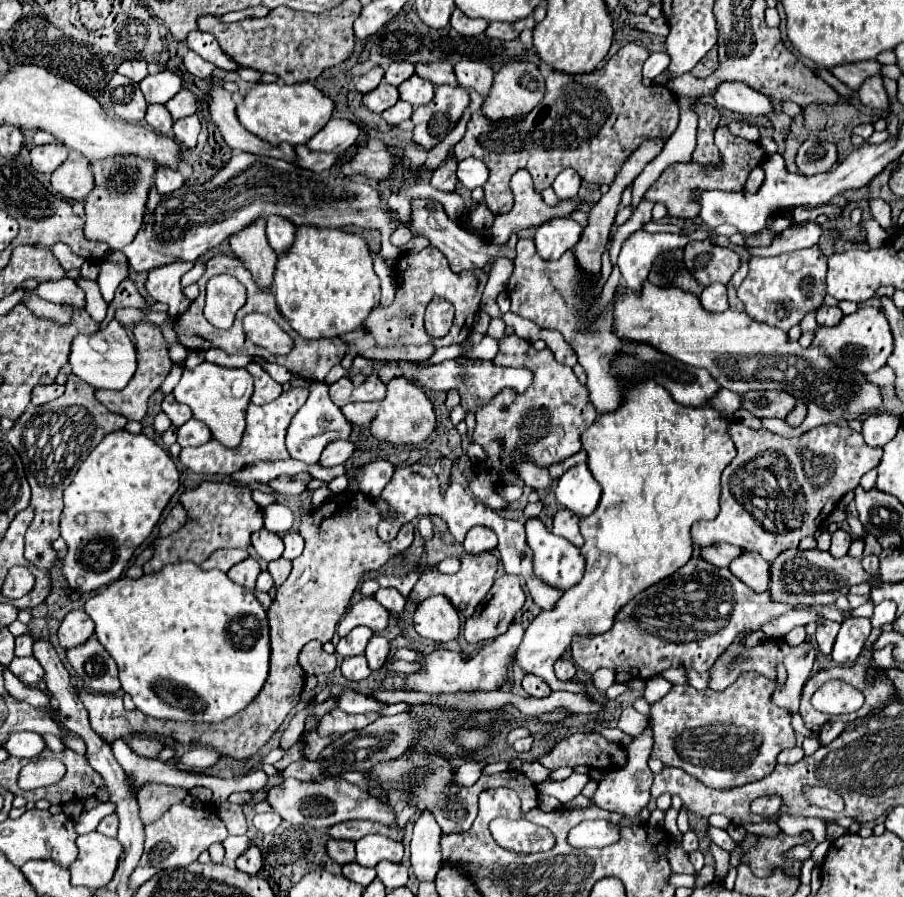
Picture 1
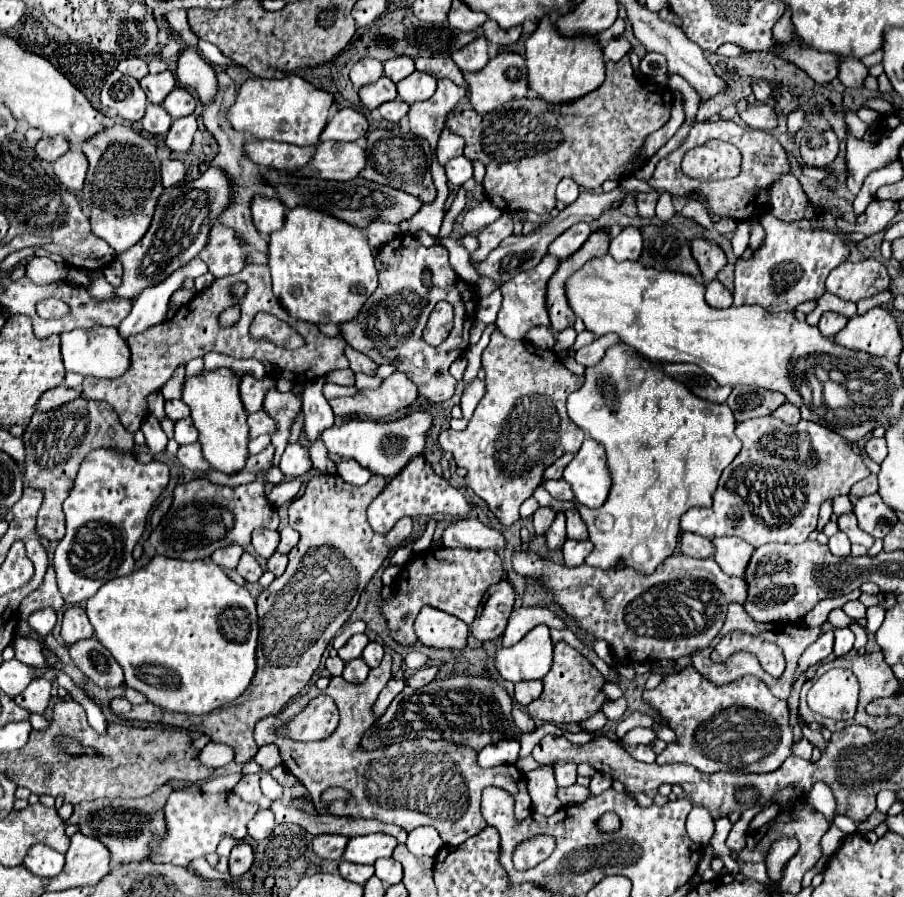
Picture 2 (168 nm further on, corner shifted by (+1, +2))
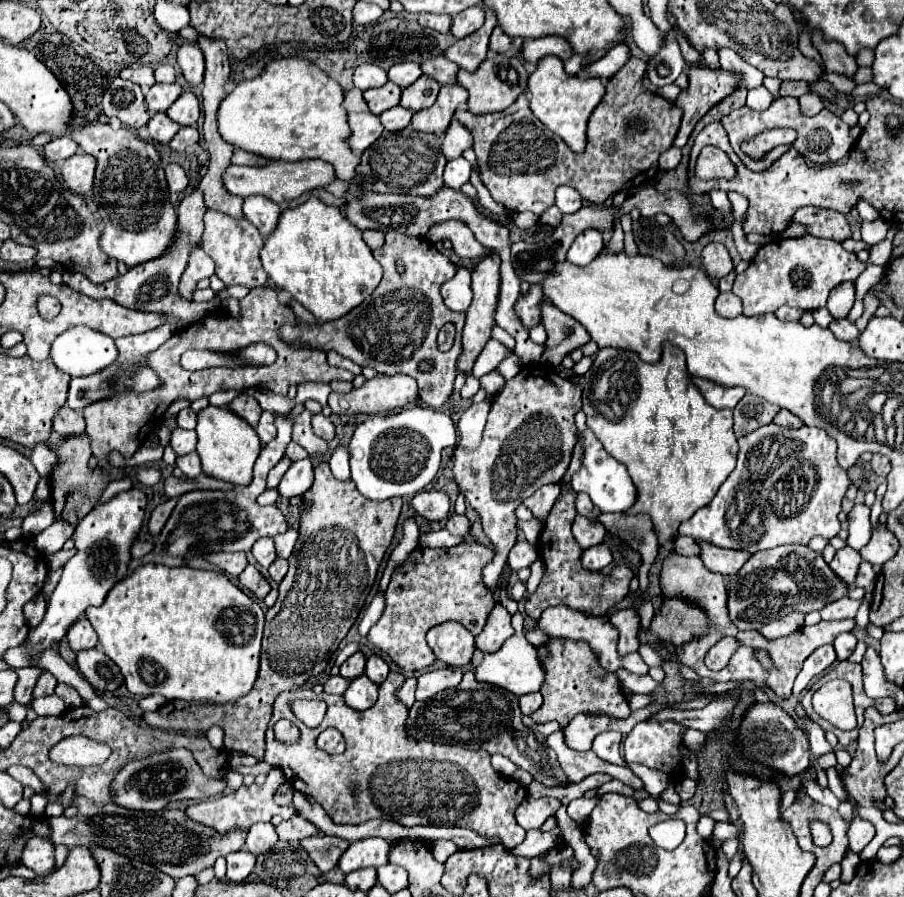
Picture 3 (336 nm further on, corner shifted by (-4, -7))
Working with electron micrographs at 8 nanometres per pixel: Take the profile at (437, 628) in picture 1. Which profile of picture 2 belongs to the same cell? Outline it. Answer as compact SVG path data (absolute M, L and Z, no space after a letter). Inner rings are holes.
M424 607L414 623L420 643L436 649L464 649L470 627L454 615Z

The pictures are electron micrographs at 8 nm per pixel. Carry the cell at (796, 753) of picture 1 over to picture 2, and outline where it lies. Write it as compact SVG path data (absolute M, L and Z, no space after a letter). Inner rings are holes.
M802 739L802 741L798 741L798 743L794 743L794 747L792 747L792 751L794 751L794 755L800 755L800 757L804 757L806 761L812 757L812 745L810 745L810 741L808 739Z

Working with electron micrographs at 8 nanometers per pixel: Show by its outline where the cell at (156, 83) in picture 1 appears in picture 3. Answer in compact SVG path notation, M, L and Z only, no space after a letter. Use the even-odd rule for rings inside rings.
M155 84L147 92L147 106L151 112L165 112L179 96L181 96L181 86L179 84Z

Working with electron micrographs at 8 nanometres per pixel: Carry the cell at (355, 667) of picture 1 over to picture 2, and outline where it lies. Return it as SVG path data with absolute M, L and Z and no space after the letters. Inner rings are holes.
M354 659L354 661L346 663L346 669L344 669L342 677L344 677L348 683L358 685L358 683L364 683L364 679L368 677L368 671L370 671L370 667L368 667L362 659Z

